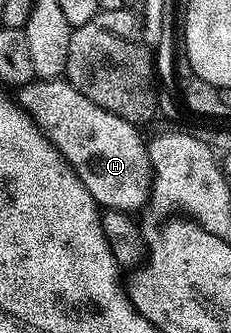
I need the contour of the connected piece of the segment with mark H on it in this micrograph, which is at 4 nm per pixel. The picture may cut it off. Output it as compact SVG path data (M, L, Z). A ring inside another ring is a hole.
M43 78L29 82L27 86L19 86L16 90L16 101L25 110L38 126L46 139L62 154L62 159L76 172L76 176L88 188L99 207L108 210L125 210L138 212L146 205L150 196L150 151L147 139L142 139L142 134L135 123L124 120L104 108L100 104L92 104L84 92L80 92L71 82L62 78Z

